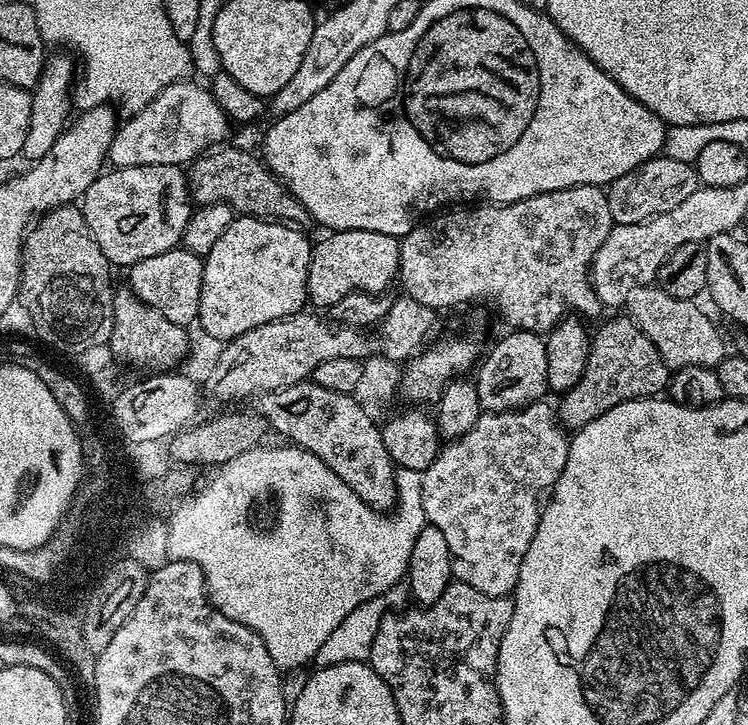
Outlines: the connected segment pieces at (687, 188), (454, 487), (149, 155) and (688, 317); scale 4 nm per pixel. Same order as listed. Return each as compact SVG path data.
M663 154L658 155L630 170L630 174L622 174L622 178L607 185L610 218L613 225L646 222L658 214L666 214L666 210L674 210L674 206L690 198L690 194L694 194L694 190L699 187L700 177L693 165L674 162L674 158Z
M548 402L526 404L512 412L481 411L478 422L457 440L445 443L434 462L430 462L422 474L424 519L446 538L452 574L459 583L491 596L515 593L522 558L526 558L526 550L534 542L534 530L538 530L542 497L555 485L566 466L570 440L564 435L565 429Z
M191 79L175 80L166 90L162 90L141 112L127 117L117 127L114 142L110 142L107 163L112 168L129 168L130 166L166 166L167 164L191 165L197 156L209 151L213 146L225 143L230 121L227 114L218 106L211 91L200 84L191 84Z
M645 286L630 290L626 312L642 330L642 334L646 334L650 342L654 342L668 369L686 366L715 368L724 361L726 355L724 340L720 337L715 322L698 305L696 300L674 298L668 292L663 292L659 286Z

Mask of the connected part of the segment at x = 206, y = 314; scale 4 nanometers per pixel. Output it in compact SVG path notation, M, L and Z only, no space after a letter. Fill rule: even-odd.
M237 215L233 219L226 234L222 234L218 242L214 242L214 250L203 257L198 324L204 327L206 335L213 336L219 342L227 342L246 334L246 330L254 330L254 326L292 316L309 303L308 271L314 244L300 232L303 231L299 227L287 222L260 220L257 216Z

